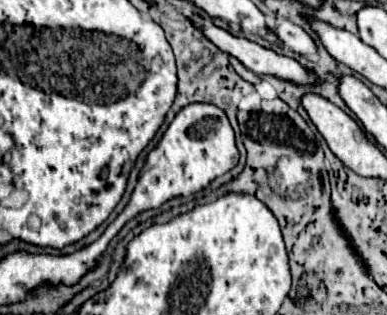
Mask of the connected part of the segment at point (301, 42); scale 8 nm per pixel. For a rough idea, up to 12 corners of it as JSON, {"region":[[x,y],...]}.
{"region":[[279,21],[271,31],[299,55],[317,55],[313,39],[301,27]]}

